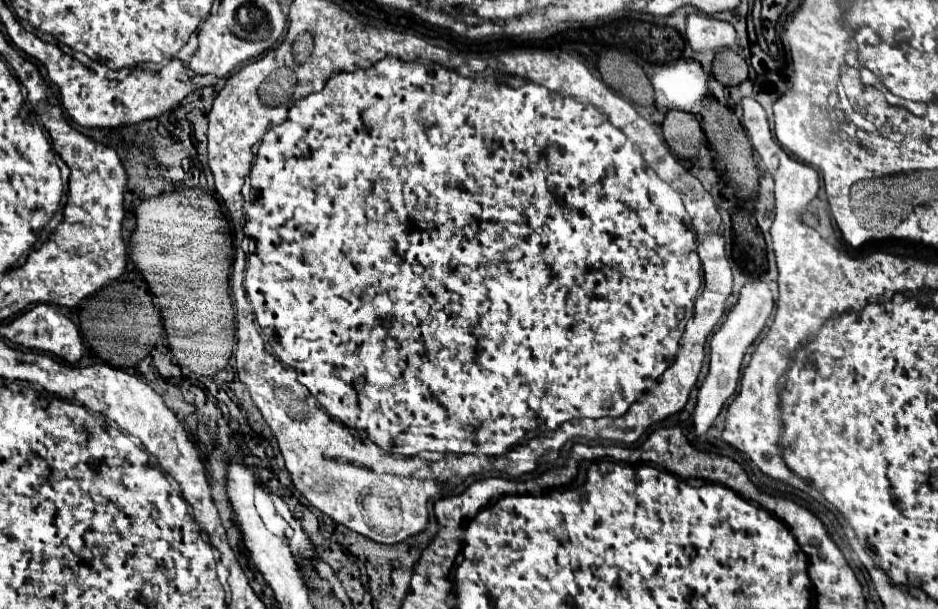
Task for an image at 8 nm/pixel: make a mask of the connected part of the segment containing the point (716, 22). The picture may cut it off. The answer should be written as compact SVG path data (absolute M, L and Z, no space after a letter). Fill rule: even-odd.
M693 12L687 14L687 40L697 52L717 52L725 46L735 44L735 28L727 20Z

